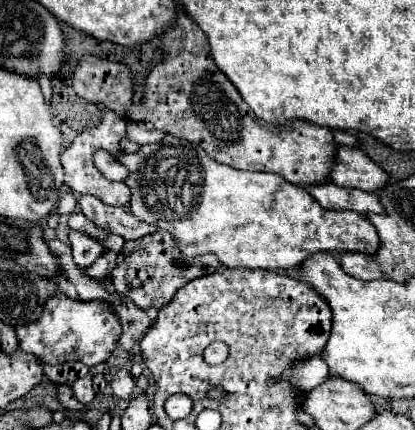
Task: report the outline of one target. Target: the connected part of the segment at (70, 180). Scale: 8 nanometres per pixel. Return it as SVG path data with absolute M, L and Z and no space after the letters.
M99 107L99 111L101 111L101 121L95 127L81 131L73 139L73 143L61 153L61 163L63 163L63 169L65 169L65 185L71 187L79 195L89 193L89 195L99 197L107 205L125 207L129 203L129 187L125 183L113 183L113 181L105 179L99 173L99 169L93 165L91 155L93 155L95 149L105 149L111 155L119 155L119 139L125 135L125 123L127 121L121 115L117 115L115 111L107 109L107 107Z

